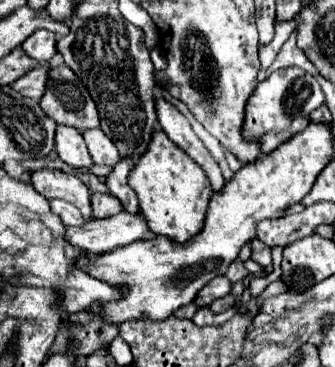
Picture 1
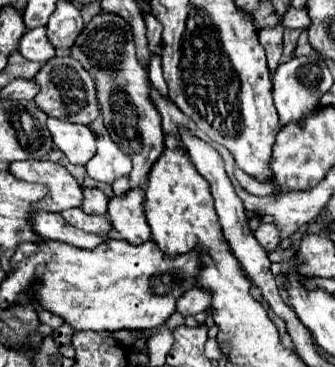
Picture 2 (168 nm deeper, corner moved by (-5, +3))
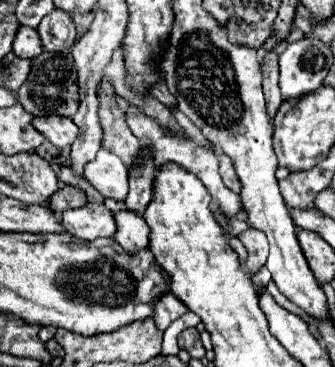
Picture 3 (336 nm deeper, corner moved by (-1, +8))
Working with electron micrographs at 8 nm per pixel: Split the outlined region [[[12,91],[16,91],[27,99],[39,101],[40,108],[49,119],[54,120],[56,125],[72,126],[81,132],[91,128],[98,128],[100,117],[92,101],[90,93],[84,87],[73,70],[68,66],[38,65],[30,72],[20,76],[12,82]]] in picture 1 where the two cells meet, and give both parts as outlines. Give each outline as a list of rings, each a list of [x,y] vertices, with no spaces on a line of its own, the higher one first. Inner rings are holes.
[[[38,65],[30,72],[20,76],[18,80],[12,82],[12,91],[16,91],[27,99],[39,101],[44,96],[44,91],[48,79],[49,65]]]
[[[49,66],[48,79],[44,96],[39,100],[40,108],[49,119],[54,120],[56,125],[72,126],[81,132],[91,128],[98,128],[100,117],[92,101],[90,93],[84,87],[73,70],[68,66]]]

